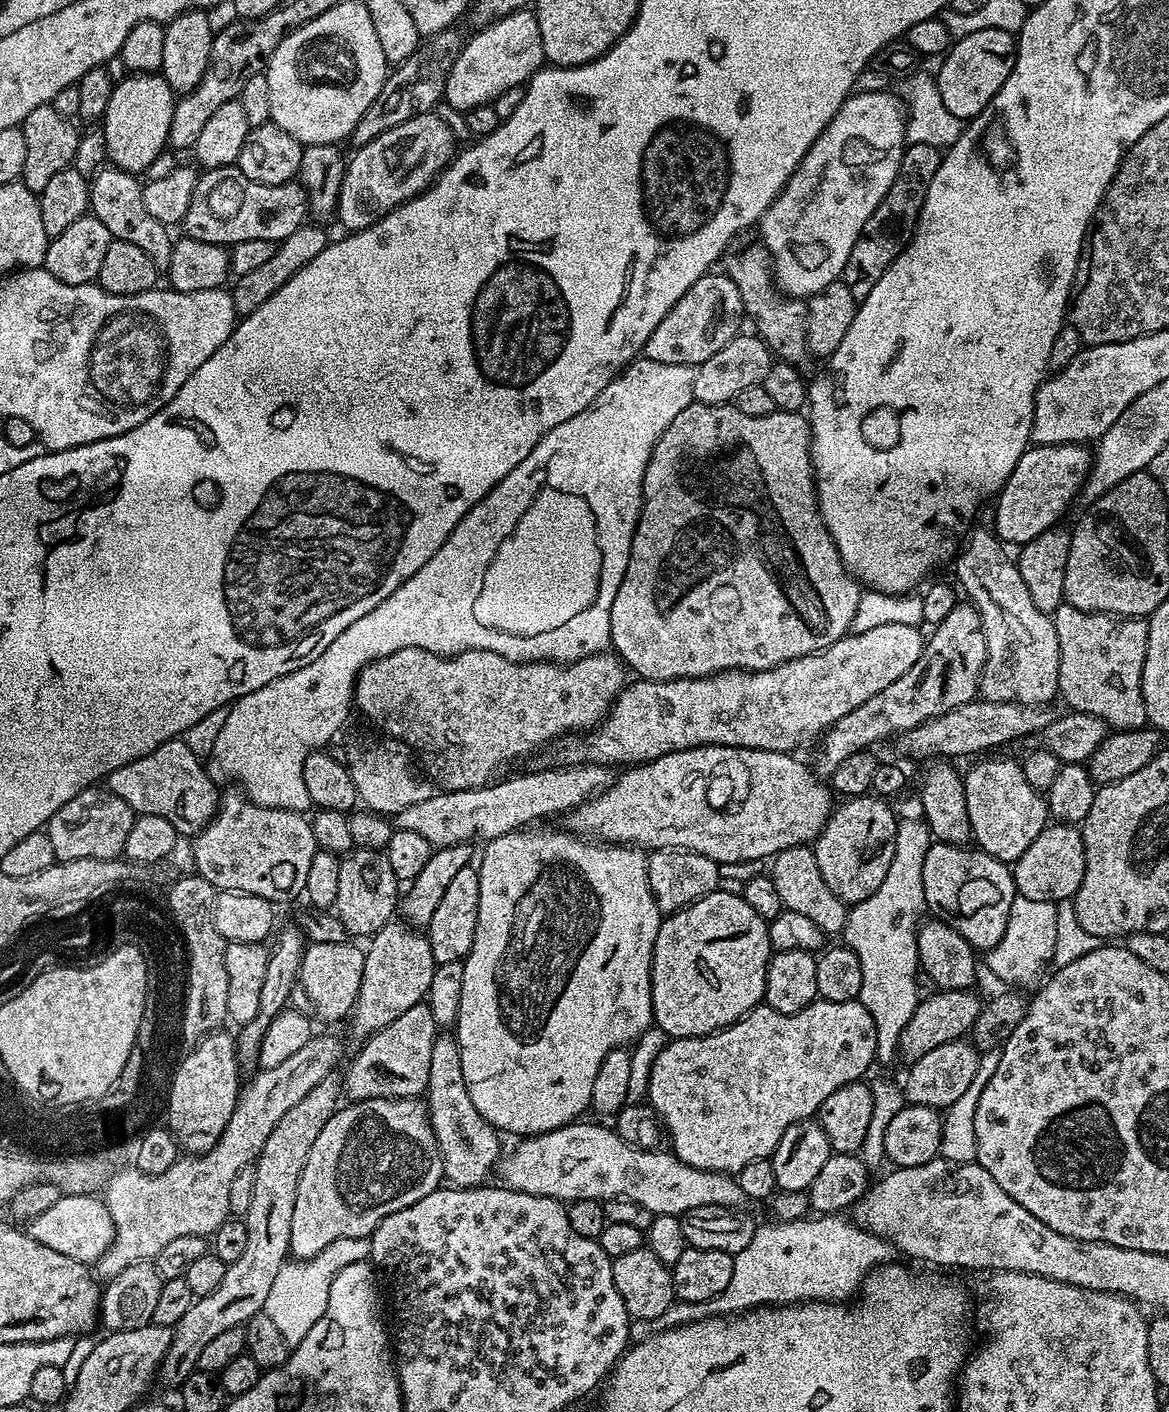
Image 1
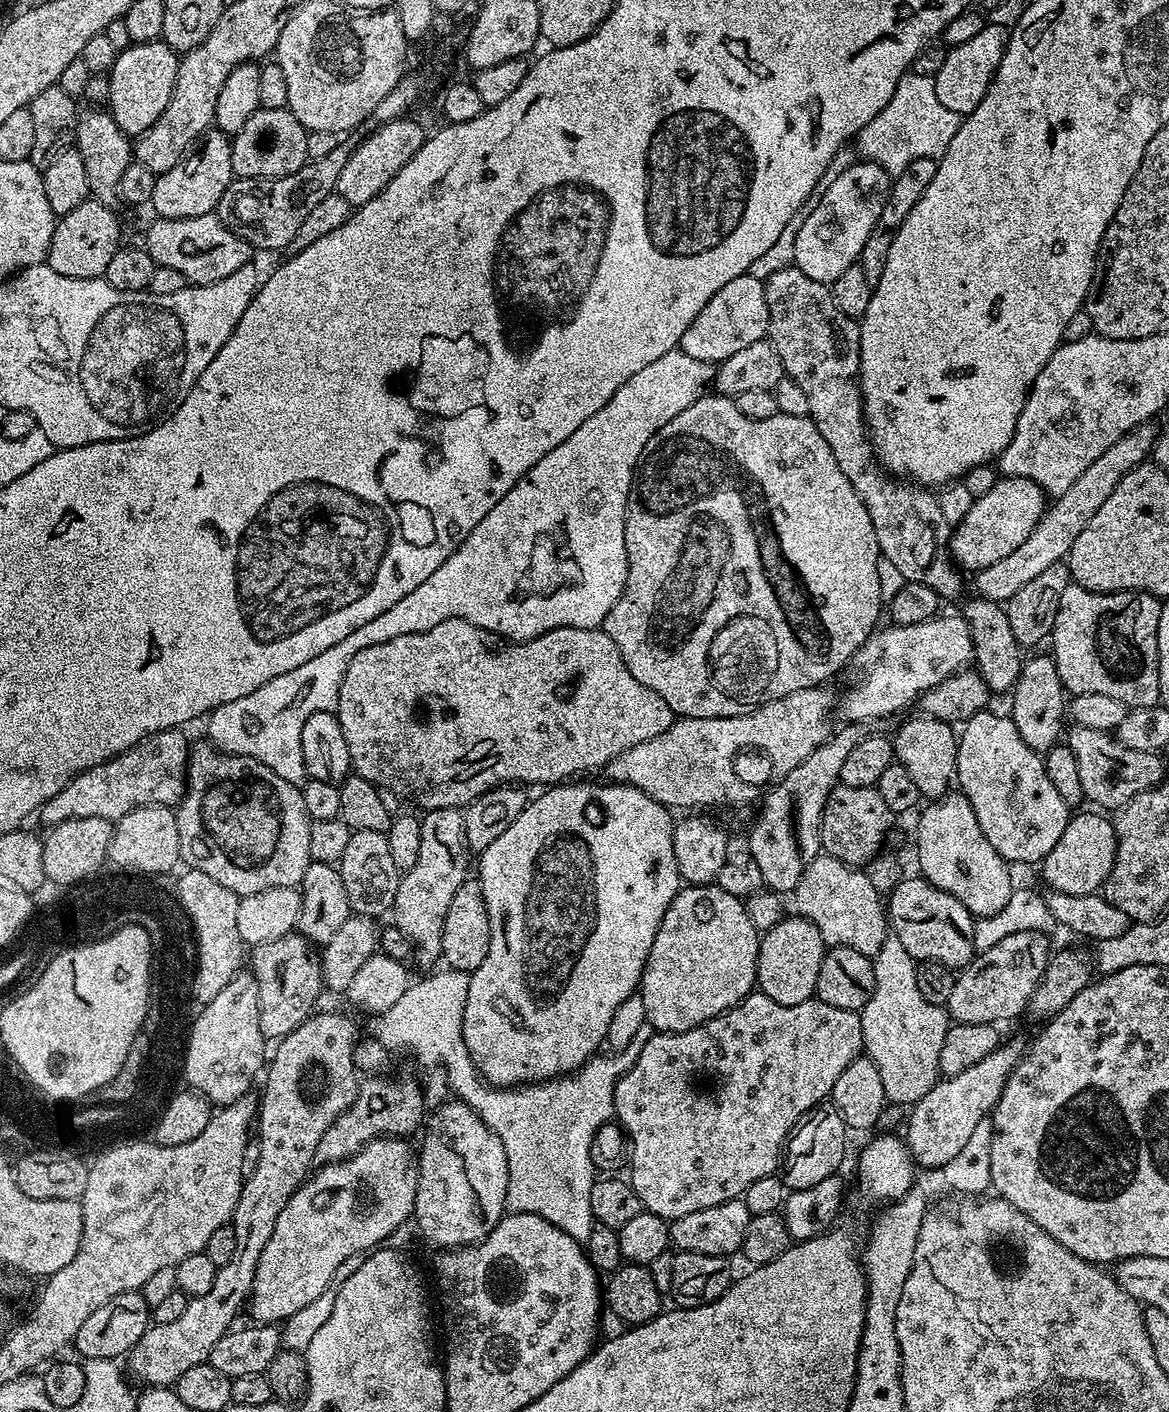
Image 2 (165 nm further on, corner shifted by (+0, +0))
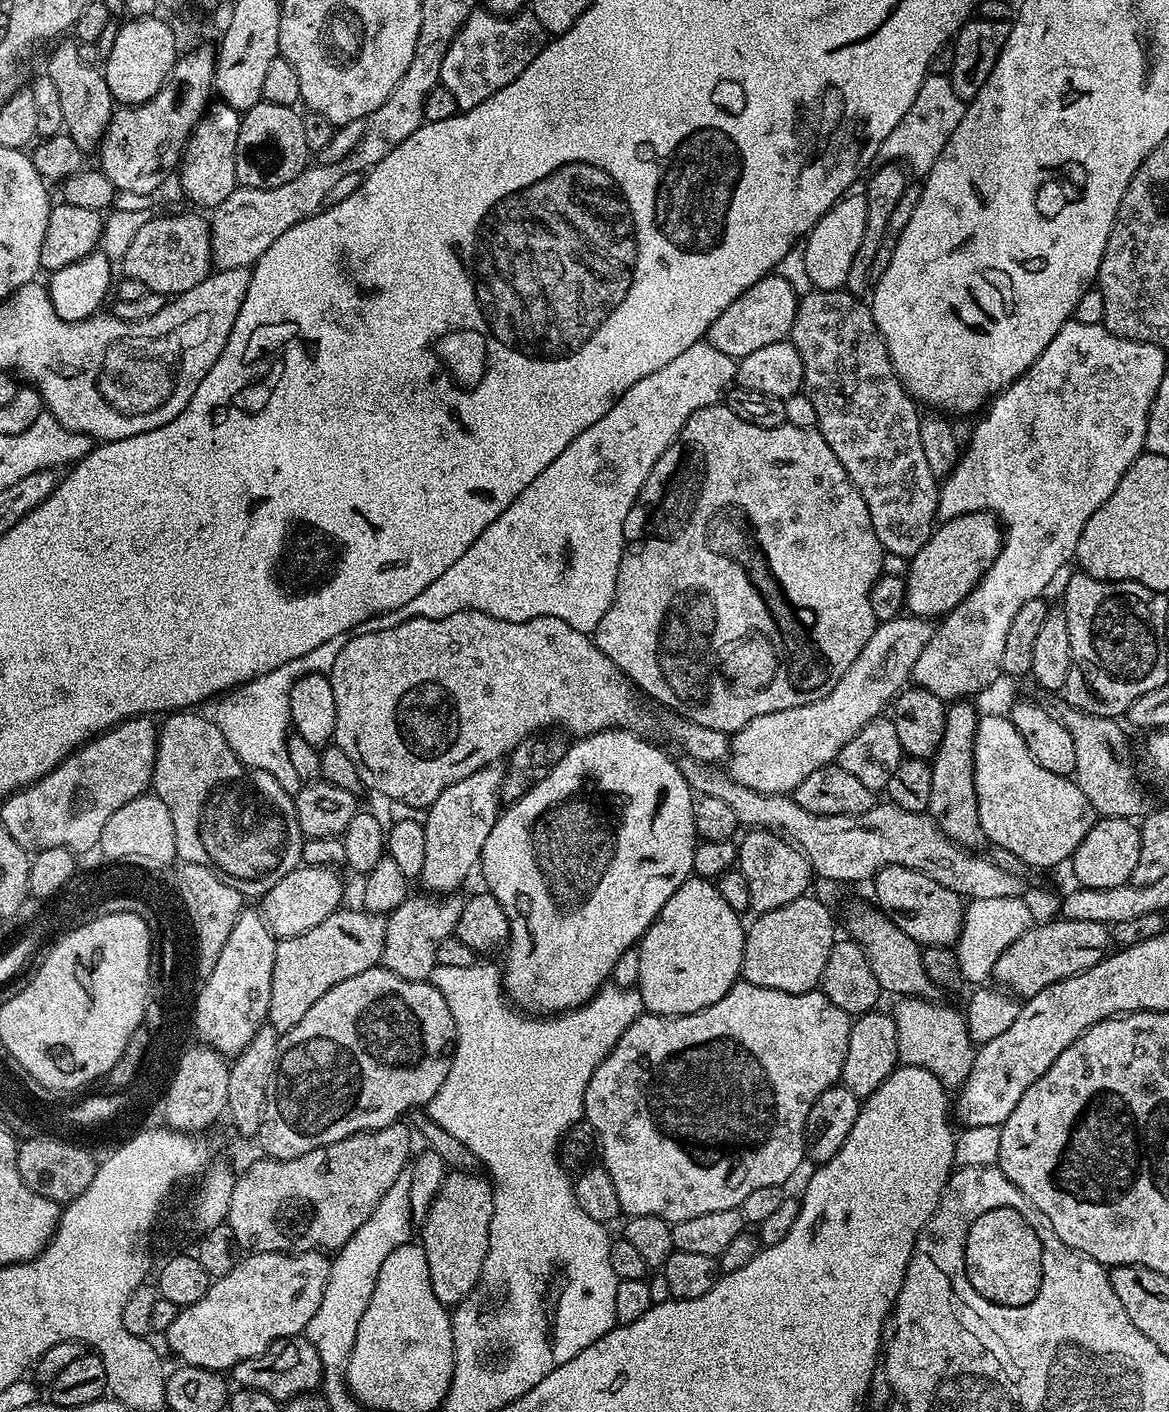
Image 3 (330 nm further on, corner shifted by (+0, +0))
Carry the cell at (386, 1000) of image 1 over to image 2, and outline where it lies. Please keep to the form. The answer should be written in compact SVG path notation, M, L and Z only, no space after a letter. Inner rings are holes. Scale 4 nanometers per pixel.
M433 808L423 813L422 846L418 862L400 877L398 894L390 913L394 925L409 939L414 949L414 960L431 969L435 960L441 959L442 922L458 886L469 875L470 853L464 843L464 813L459 808ZM432 964L432 965L431 965Z

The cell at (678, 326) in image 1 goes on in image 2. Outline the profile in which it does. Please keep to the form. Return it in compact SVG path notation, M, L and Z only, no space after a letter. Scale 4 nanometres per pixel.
M745 274L726 282L726 286L698 310L698 318L694 318L686 334L682 334L679 351L690 354L690 358L698 358L698 362L716 366L730 358L730 354L738 354L738 350L767 337L770 310L766 304L764 280L752 275Z

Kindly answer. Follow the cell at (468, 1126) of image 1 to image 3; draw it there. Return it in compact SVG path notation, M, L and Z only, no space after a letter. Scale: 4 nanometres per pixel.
M472 1170L449 1171L422 1221L422 1247L426 1262L430 1262L430 1286L434 1286L434 1298L445 1306L461 1304L476 1289L488 1253L494 1188L483 1175L474 1173Z

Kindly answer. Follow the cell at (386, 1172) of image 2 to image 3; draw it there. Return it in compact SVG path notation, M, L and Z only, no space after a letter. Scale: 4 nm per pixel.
M323 1251L295 1254L254 1252L245 1255L236 1263L234 1270L230 1270L230 1274L213 1280L199 1302L194 1302L194 1306L189 1308L180 1309L178 1318L174 1318L166 1333L169 1350L177 1356L177 1361L223 1373L246 1358L262 1354L275 1340L301 1335L310 1318L314 1318L314 1310L318 1310L322 1302L331 1265L331 1259Z

